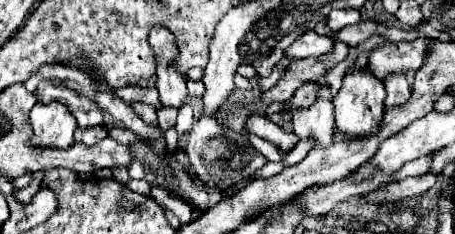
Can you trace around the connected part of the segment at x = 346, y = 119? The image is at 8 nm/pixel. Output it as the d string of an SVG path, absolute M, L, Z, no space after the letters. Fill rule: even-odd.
M354 67L348 69L344 79L342 79L342 87L334 97L334 109L336 109L336 129L340 129L342 133L346 133L348 139L356 139L356 137L366 137L372 135L374 131L378 131L382 115L384 115L384 85L372 75L370 69L366 67Z

